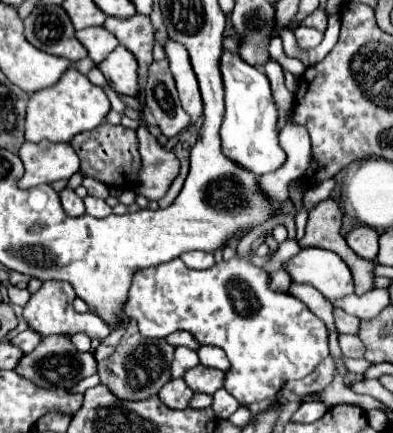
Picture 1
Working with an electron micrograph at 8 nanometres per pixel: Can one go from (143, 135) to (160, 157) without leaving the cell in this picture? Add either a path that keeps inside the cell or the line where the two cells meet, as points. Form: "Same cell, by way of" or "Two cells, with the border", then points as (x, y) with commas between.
Same cell, by way of (153, 145)

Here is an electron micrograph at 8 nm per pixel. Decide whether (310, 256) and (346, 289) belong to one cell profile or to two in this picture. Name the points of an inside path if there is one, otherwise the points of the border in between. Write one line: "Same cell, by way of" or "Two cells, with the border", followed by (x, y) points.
Same cell, by way of (333, 270)

